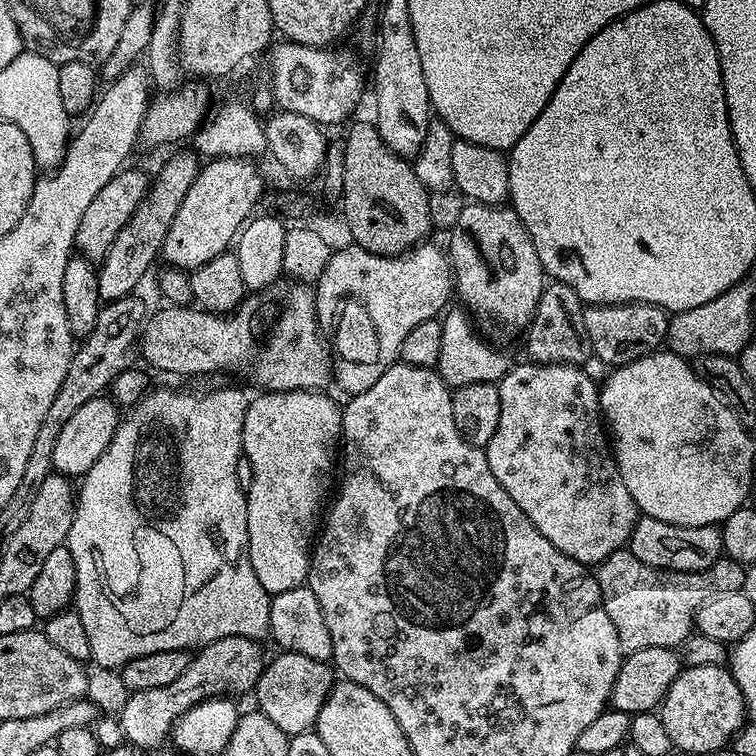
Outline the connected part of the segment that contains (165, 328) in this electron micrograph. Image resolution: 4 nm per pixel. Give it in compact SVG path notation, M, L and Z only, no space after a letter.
M281 278L274 281L268 288L260 292L245 295L244 299L235 309L227 314L207 311L199 306L173 307L164 306L161 312L156 312L148 320L148 325L143 325L142 331L138 336L138 352L149 364L149 369L157 368L160 372L173 372L176 376L204 376L207 372L233 372L236 376L241 376L248 384L260 388L261 393L266 392L314 392L327 389L327 384L331 385L334 380L334 357L326 343L326 337L320 331L320 323L316 321L316 294L307 283L291 278Z

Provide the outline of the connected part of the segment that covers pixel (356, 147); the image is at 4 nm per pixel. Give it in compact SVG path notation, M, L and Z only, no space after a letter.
M375 123L356 124L342 140L344 146L345 184L342 199L344 220L348 223L351 239L358 246L379 256L397 257L401 252L409 252L417 244L429 239L428 231L432 228L432 204L428 201L429 189L418 182L415 167L405 157L394 154L382 142Z

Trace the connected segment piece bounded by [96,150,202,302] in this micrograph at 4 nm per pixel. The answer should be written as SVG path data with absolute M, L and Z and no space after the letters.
M195 151L180 152L172 156L160 168L160 173L149 183L148 195L134 210L132 217L118 230L118 238L110 244L110 250L99 261L96 277L101 301L111 302L131 297L131 292L140 284L140 279L148 272L148 267L163 253L166 234L182 198L190 190L194 178L199 174L202 164Z

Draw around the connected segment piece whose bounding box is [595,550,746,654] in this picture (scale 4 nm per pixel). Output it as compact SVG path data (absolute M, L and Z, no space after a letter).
M627 550L610 554L595 569L604 609L606 614L610 614L610 622L614 622L614 630L618 630L618 642L624 654L651 647L679 649L684 639L692 635L696 612L704 601L713 594L741 591L745 571L745 565L739 564L737 560L722 558L701 572L669 572L666 568L655 568L646 566L646 562L638 562L638 558L634 558L634 554Z

